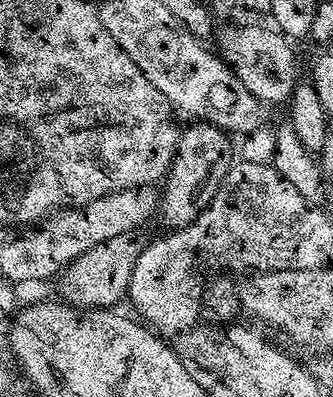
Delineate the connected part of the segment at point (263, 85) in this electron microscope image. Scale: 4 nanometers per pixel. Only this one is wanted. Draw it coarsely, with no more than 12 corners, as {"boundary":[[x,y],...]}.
{"boundary":[[227,24],[218,53],[262,103],[301,78],[282,30]]}

